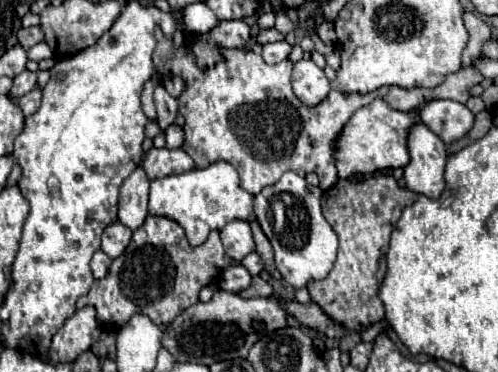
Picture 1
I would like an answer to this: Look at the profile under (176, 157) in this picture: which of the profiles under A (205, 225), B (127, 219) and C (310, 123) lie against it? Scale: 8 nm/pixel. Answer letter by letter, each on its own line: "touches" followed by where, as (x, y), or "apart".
A: touches (172, 174)
B: touches (145, 172)
C: touches (188, 156)

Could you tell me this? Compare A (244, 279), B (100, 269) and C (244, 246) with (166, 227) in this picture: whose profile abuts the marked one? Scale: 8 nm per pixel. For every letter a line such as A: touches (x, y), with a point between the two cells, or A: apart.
A: touches (222, 271)
B: touches (107, 272)
C: touches (223, 248)

